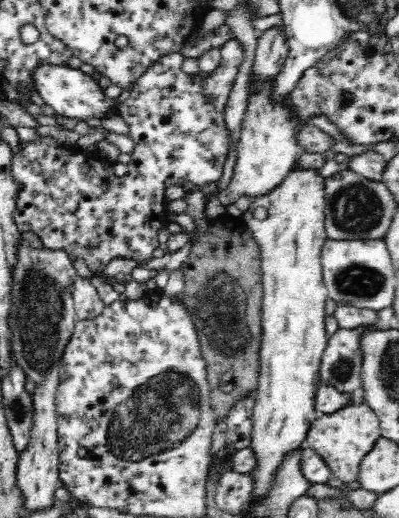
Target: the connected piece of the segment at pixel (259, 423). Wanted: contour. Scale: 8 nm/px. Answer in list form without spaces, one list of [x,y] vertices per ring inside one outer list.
[[[294,163],[294,167],[286,173],[284,179],[272,187],[270,191],[266,191],[264,195],[258,195],[254,198],[248,211],[242,215],[246,227],[252,233],[254,240],[259,246],[259,253],[261,254],[261,271],[263,276],[263,300],[261,301],[261,326],[262,326],[262,341],[260,349],[260,375],[257,379],[257,396],[255,406],[253,409],[253,426],[252,426],[252,441],[251,448],[256,454],[258,465],[257,468],[251,473],[251,476],[256,482],[254,487],[251,501],[256,501],[256,497],[264,495],[269,490],[269,485],[273,483],[272,475],[276,471],[276,465],[286,457],[288,451],[296,449],[302,441],[305,441],[305,437],[308,433],[310,424],[319,416],[319,413],[314,407],[314,395],[316,393],[316,387],[318,387],[319,379],[319,367],[321,361],[321,355],[324,354],[325,348],[328,344],[329,336],[324,328],[324,319],[326,312],[324,312],[324,303],[326,303],[326,287],[323,283],[323,268],[321,267],[321,250],[324,243],[327,241],[326,232],[326,210],[327,210],[327,197],[326,197],[326,178],[321,177],[316,168],[314,169],[302,169],[299,167],[299,163]]]

